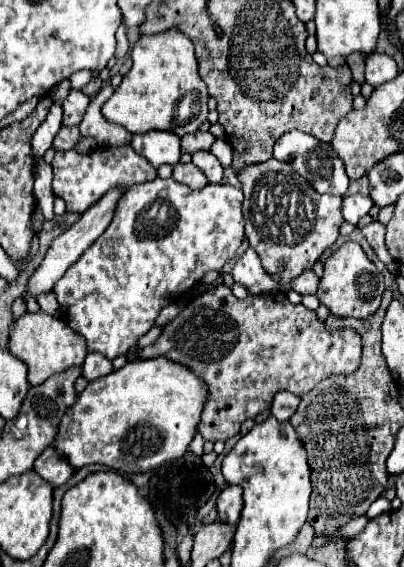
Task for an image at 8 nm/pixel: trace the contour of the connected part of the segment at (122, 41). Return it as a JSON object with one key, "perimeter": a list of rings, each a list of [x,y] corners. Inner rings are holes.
{"perimeter":[[[121,22],[119,30],[117,30],[117,50],[115,50],[115,56],[117,56],[117,59],[123,60],[125,58],[125,54],[127,54],[127,50],[129,50],[127,26],[125,26],[125,22]]]}

